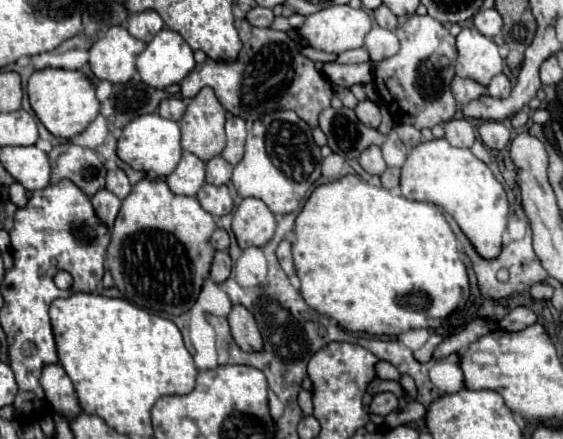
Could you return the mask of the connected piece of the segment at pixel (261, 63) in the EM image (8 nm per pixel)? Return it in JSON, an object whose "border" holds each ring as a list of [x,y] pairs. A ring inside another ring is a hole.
{"border":[[[238,18],[234,26],[242,40],[238,58],[230,64],[210,58],[202,64],[196,64],[196,68],[180,84],[182,96],[192,98],[204,86],[210,86],[228,112],[248,122],[250,118],[260,118],[272,110],[294,110],[304,122],[316,128],[318,114],[330,106],[330,100],[334,96],[334,88],[328,78],[314,68],[314,62],[300,52],[298,44],[286,32],[256,28],[246,18]]]}

